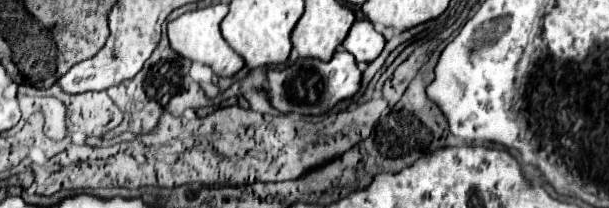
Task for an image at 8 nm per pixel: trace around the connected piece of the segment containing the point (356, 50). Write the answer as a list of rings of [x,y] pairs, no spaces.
[[[367,19],[355,21],[347,39],[343,41],[343,47],[357,59],[357,61],[375,61],[379,53],[383,51],[385,39],[379,31],[375,31],[373,23]]]

